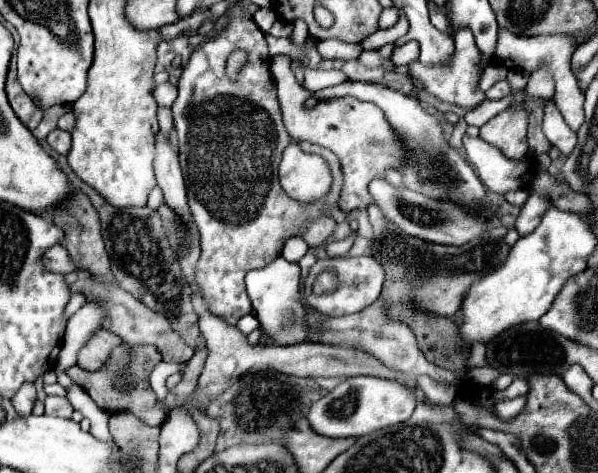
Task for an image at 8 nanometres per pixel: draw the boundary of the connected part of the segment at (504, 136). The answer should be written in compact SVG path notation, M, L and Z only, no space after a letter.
M504 110L480 128L480 138L498 146L508 158L522 158L522 154L528 154L526 128L526 116L512 116L512 112Z

